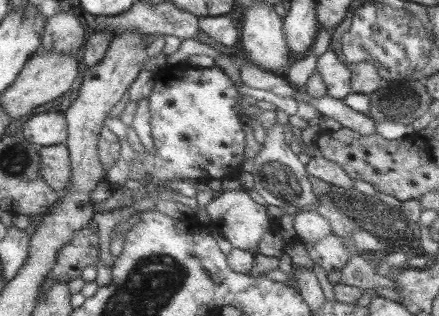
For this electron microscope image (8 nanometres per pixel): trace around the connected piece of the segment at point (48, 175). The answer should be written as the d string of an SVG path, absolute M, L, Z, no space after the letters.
M63 144L39 148L40 173L43 180L56 191L65 190L72 179L70 153Z

